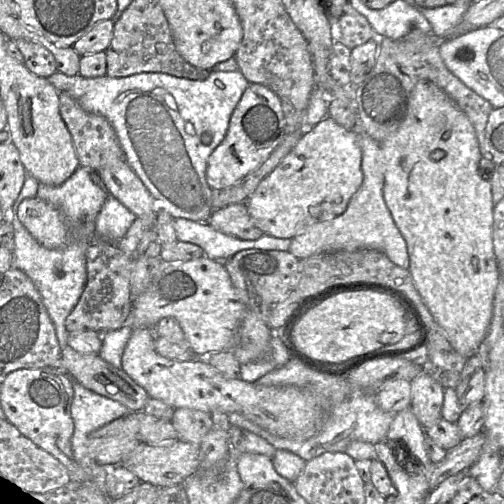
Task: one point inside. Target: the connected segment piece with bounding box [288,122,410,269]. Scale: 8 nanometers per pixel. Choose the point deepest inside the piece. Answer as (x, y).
(367, 223)

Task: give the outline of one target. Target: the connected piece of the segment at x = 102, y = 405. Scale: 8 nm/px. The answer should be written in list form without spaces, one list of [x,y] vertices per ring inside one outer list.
[[[73,381],[73,397],[70,407],[74,431],[71,448],[74,460],[90,473],[90,478],[101,488],[101,474],[104,468],[95,465],[88,456],[87,437],[98,428],[129,413],[122,404],[96,394]]]

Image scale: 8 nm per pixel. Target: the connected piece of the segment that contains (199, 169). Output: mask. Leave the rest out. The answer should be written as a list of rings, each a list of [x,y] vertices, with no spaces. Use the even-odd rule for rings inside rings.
[[[210,70],[208,77],[200,81],[178,78],[166,73],[139,73],[121,78],[111,78],[107,75],[85,78],[79,74],[66,76],[60,72],[54,73],[47,80],[59,93],[73,98],[85,111],[103,116],[110,122],[127,164],[154,198],[157,213],[163,210],[174,220],[184,218],[208,222],[214,211],[214,191],[206,181],[208,160],[224,140],[231,115],[250,84],[240,70]]]

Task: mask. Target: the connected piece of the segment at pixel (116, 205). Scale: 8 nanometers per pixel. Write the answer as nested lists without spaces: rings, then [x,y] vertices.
[[[109,195],[96,217],[95,231],[98,241],[117,243],[136,218],[135,214]]]

